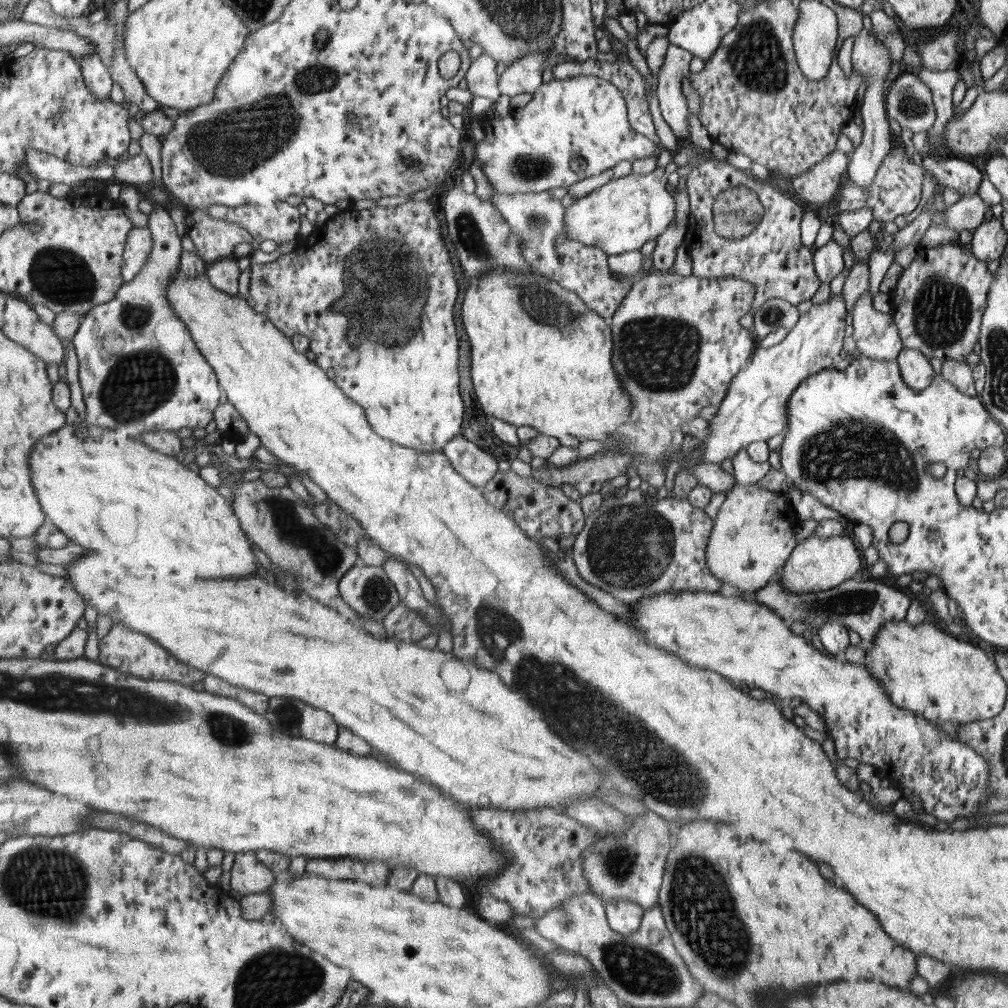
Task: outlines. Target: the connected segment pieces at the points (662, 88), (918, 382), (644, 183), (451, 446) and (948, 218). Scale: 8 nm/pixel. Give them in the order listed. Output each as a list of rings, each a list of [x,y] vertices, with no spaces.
[[[669,44],[668,50],[664,56],[664,64],[658,70],[656,78],[659,84],[657,85],[658,104],[662,113],[664,122],[670,126],[674,136],[679,142],[689,142],[690,133],[688,132],[688,113],[687,100],[684,92],[682,92],[682,77],[686,77],[690,72],[690,63],[693,59],[693,54],[688,52],[676,44]]]
[[[903,348],[896,358],[900,375],[908,388],[921,392],[928,388],[935,378],[935,373],[927,356],[920,350]]]
[[[665,167],[655,168],[648,174],[634,172],[577,198],[567,207],[564,215],[564,233],[569,240],[588,247],[600,248],[608,255],[640,250],[650,240],[664,233],[675,218],[676,200],[671,186],[675,183]]]
[[[462,434],[442,449],[456,472],[477,487],[483,487],[498,472],[498,461],[478,444],[467,440]]]
[[[961,195],[960,199],[944,210],[944,227],[948,227],[960,233],[962,230],[974,233],[976,228],[986,218],[986,211],[989,209],[988,204],[984,204],[984,200],[977,195]]]

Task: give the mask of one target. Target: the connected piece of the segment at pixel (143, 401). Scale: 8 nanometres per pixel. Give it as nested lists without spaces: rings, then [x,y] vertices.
[[[154,206],[153,211],[149,214],[149,221],[147,224],[149,232],[152,234],[151,238],[154,244],[151,247],[151,255],[148,262],[144,264],[142,271],[136,278],[123,282],[123,286],[119,288],[118,294],[111,302],[102,304],[99,307],[94,307],[88,311],[80,323],[78,330],[74,333],[72,342],[80,363],[78,378],[84,396],[86,407],[86,424],[110,428],[114,432],[120,432],[120,436],[126,439],[138,439],[144,432],[150,430],[164,430],[164,431],[178,431],[180,428],[204,429],[209,422],[215,418],[216,407],[220,404],[220,384],[218,374],[211,368],[206,357],[199,351],[199,347],[195,344],[191,332],[188,330],[186,324],[177,317],[173,311],[171,302],[169,302],[168,284],[174,280],[181,270],[181,258],[183,250],[181,248],[181,239],[176,232],[176,225],[172,218],[170,218],[169,209],[162,206]]]

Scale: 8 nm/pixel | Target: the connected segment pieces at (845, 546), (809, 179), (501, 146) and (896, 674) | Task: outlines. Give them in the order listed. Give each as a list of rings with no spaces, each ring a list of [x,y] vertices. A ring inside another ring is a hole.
[[[815,534],[796,545],[784,566],[780,568],[780,584],[786,592],[822,592],[840,586],[848,579],[858,578],[865,567],[864,558],[860,556],[861,548],[854,544],[851,534],[820,538]]]
[[[835,148],[824,156],[824,160],[792,178],[790,186],[809,206],[823,207],[837,196],[847,174],[850,156],[851,153],[846,154]]]
[[[576,76],[568,80],[552,79],[542,83],[532,99],[508,118],[490,118],[492,131],[476,143],[475,160],[488,182],[498,194],[526,194],[544,192],[560,186],[568,188],[585,178],[599,175],[622,162],[633,162],[652,156],[658,149],[655,142],[640,135],[631,127],[627,101],[616,85],[598,76]]]
[[[906,620],[886,622],[878,630],[873,647],[866,652],[865,667],[884,685],[884,693],[894,705],[910,710],[924,719],[940,725],[946,721],[964,724],[986,721],[999,716],[1007,698],[1007,684],[996,666],[993,656],[986,656],[984,650],[956,640],[932,624],[908,624]]]

